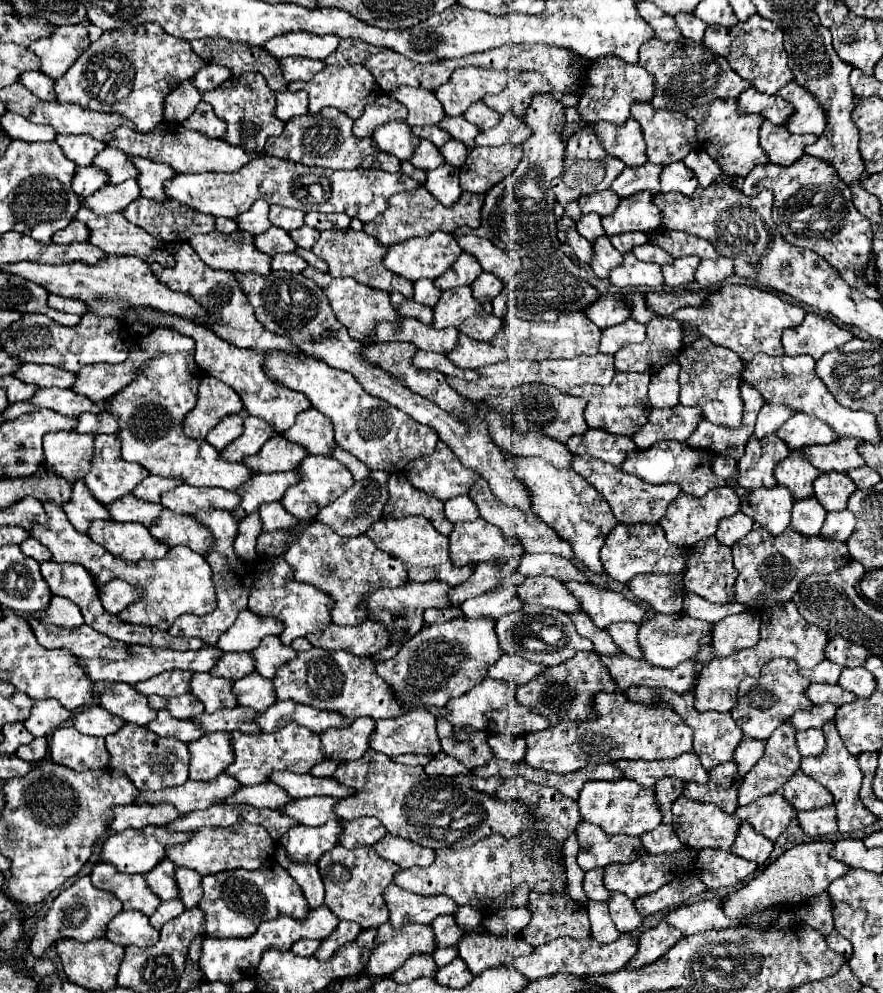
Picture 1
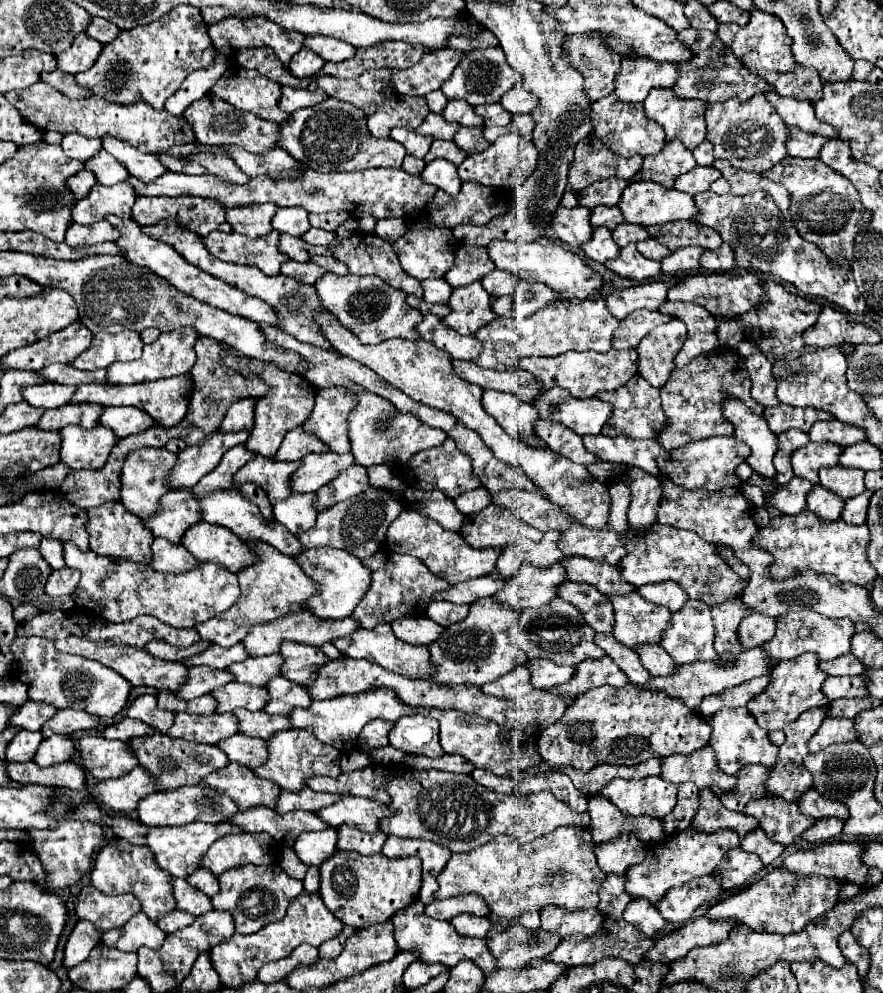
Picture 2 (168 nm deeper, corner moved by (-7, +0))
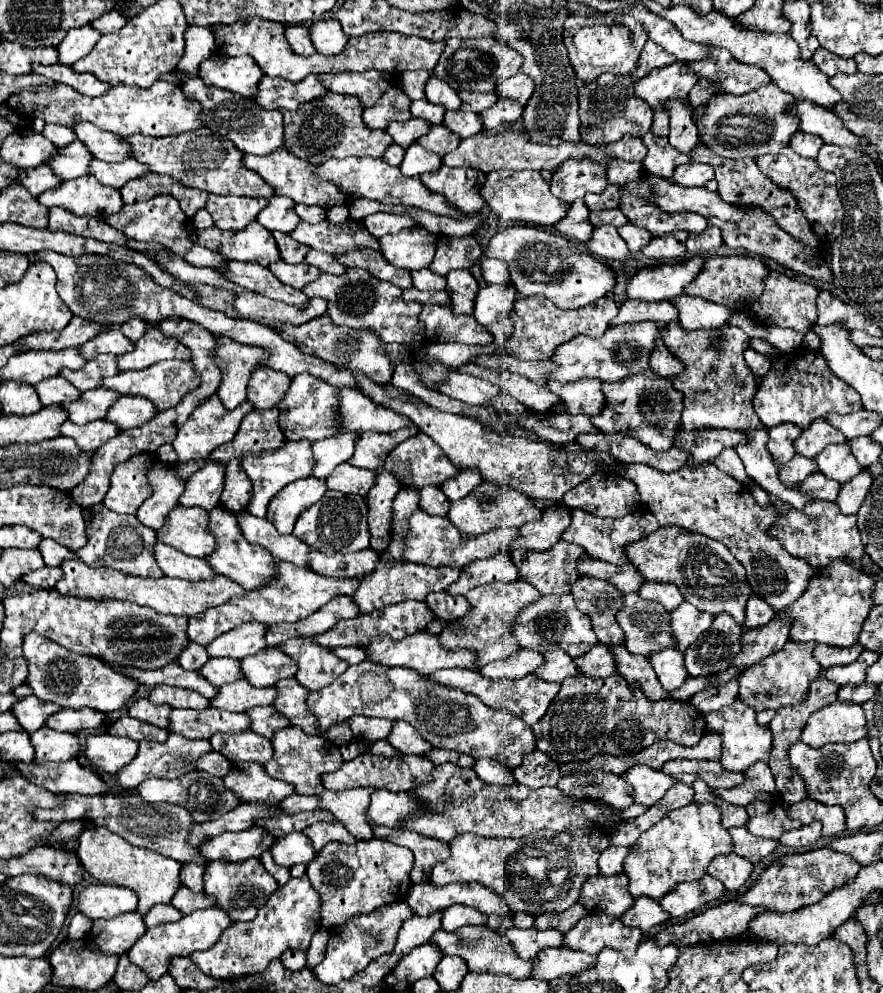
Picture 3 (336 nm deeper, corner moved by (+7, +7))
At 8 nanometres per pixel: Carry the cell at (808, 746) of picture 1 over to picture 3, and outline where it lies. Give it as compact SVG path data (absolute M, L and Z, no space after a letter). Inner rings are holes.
M832 702L828 708L820 708L810 716L800 740L810 746L824 746L828 742L856 742L864 736L866 736L866 720L862 706Z

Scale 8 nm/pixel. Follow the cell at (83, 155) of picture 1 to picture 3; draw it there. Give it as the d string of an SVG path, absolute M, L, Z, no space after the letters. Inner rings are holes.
M46 124L44 132L42 132L56 148L66 148L68 144L72 144L76 140L76 134L72 132L72 128L68 126L56 126L56 124Z

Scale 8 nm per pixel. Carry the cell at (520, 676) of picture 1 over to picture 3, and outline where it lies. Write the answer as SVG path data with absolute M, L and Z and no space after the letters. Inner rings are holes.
M544 652L544 664L534 674L546 682L562 682L568 676L578 676L578 668L566 652Z

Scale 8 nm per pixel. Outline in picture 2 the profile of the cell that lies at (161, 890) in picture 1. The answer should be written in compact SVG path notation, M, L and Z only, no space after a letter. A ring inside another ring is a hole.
M174 879L174 897L178 903L180 911L188 911L190 915L198 917L204 911L212 911L212 903L210 897L204 895L202 891L190 887L190 883L186 879Z

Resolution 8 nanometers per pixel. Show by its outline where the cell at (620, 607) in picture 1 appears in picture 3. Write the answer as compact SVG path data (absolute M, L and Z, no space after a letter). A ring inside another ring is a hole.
M624 594L622 608L618 612L618 624L624 630L624 646L632 654L650 656L662 648L672 648L672 638L668 636L668 612L656 602L646 602L638 594Z

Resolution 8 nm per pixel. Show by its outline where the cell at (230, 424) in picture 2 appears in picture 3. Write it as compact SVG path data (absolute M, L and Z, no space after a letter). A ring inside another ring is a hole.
M220 340L220 352L216 354L216 360L218 368L224 368L224 376L216 396L226 410L234 410L246 402L250 370L262 366L264 356L266 354L258 348L244 348L242 344L232 344L232 340Z

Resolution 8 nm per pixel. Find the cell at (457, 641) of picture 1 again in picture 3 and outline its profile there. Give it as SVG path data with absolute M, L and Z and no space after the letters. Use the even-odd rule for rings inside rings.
M524 580L516 582L492 582L478 588L472 588L466 594L466 600L470 604L470 610L466 616L452 620L444 626L444 630L438 634L440 644L446 650L472 650L476 654L476 670L482 666L508 658L512 652L516 652L520 646L516 644L516 638L512 636L512 624L518 614L518 610L534 600L538 600L540 594L532 588L532 584Z

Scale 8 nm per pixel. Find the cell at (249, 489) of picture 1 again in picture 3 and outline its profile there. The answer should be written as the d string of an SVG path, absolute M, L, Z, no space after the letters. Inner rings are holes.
M346 432L344 436L330 436L326 440L312 442L312 456L314 456L314 468L312 476L318 480L324 480L332 470L350 460L354 454L354 438L356 434Z

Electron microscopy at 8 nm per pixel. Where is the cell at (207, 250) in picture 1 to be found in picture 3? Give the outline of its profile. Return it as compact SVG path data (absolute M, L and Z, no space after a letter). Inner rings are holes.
M258 222L248 224L240 232L220 230L216 226L204 228L198 230L198 242L212 252L220 252L228 260L256 262L260 266L268 266L274 260L280 260L274 236Z

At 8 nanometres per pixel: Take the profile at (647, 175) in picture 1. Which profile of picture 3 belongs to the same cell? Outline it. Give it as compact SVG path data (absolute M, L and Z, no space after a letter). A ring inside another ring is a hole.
M648 132L648 134L642 136L642 142L648 148L646 158L642 160L648 174L656 174L656 176L662 176L662 178L672 178L676 166L692 160L690 156L672 148L668 138L664 138L664 136L656 136L656 134Z

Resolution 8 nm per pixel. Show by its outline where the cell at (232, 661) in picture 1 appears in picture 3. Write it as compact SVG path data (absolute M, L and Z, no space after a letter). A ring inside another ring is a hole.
M264 648L258 654L246 656L240 660L240 668L252 686L274 686L276 680L296 674L296 662L280 648Z

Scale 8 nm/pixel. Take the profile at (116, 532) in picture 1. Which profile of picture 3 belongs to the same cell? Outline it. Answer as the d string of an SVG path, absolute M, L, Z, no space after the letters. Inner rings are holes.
M156 542L152 552L154 552L154 558L156 558L160 570L166 576L184 578L184 580L200 580L200 578L208 580L208 576L216 576L208 568L208 564L204 564L202 558L194 558L194 556L176 552L176 548L172 548L172 546Z

